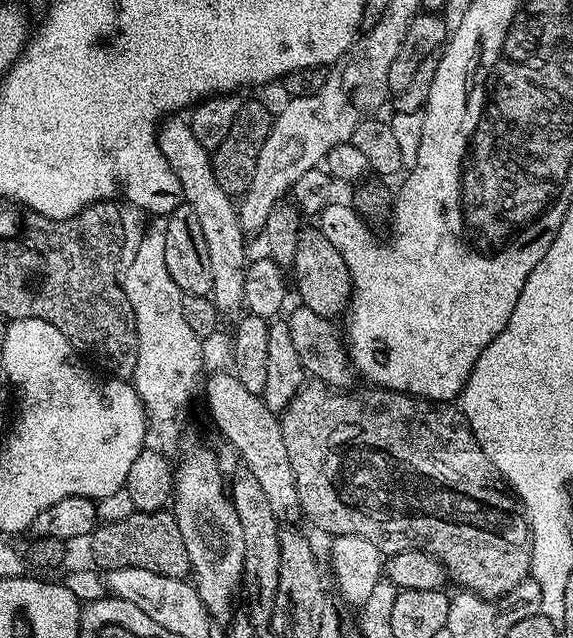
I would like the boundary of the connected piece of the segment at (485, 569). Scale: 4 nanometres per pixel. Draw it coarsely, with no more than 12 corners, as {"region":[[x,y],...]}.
{"region":[[304,381],[281,411],[327,536],[504,598],[531,525],[467,417]]}

